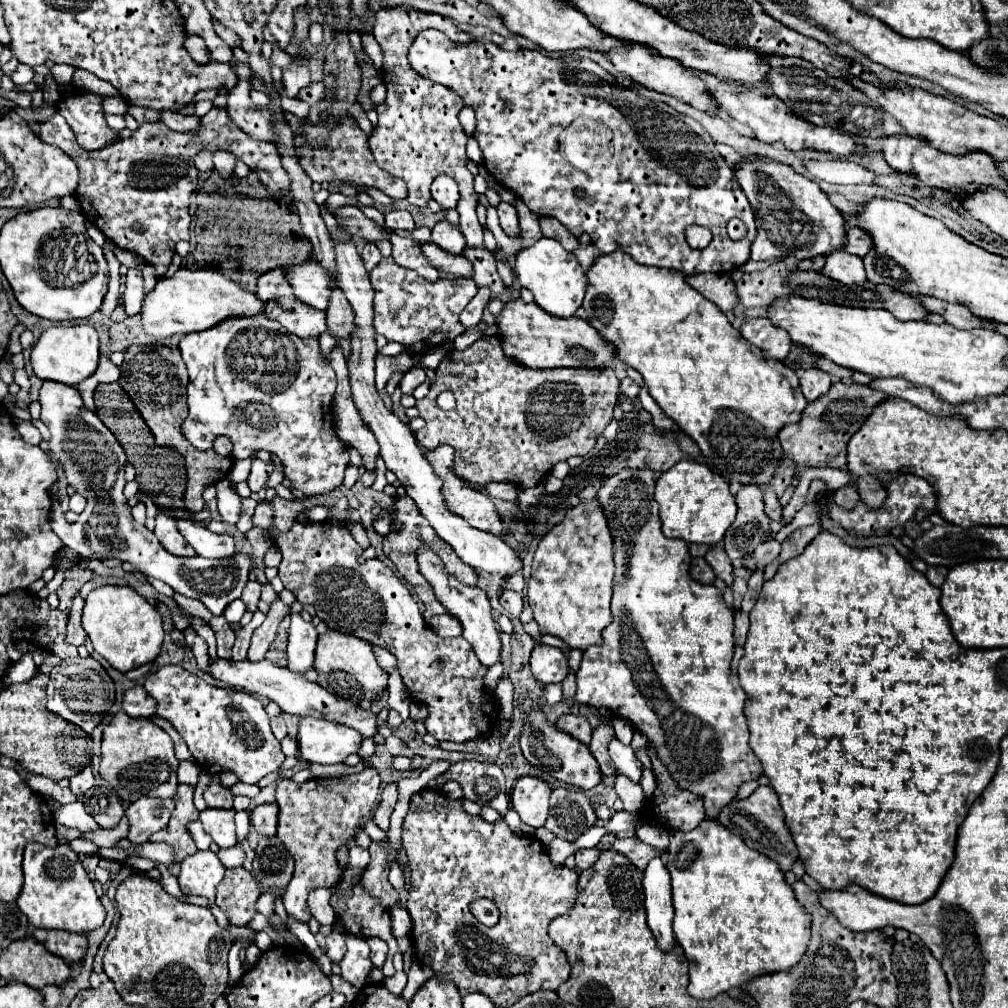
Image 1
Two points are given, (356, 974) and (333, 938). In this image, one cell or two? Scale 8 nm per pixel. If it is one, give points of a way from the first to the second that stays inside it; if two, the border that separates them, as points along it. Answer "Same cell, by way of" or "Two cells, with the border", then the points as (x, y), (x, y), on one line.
Two cells, with the border (339, 963), (340, 961), (342, 961), (347, 951), (345, 934)

